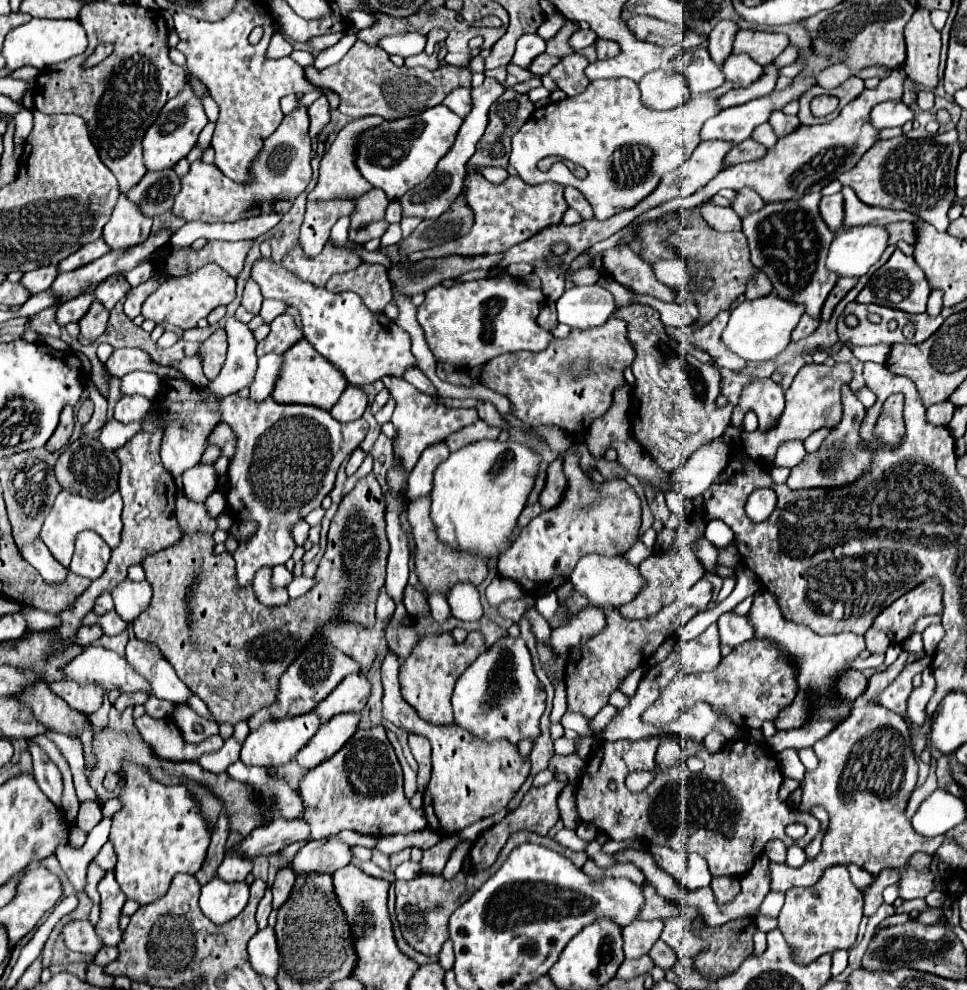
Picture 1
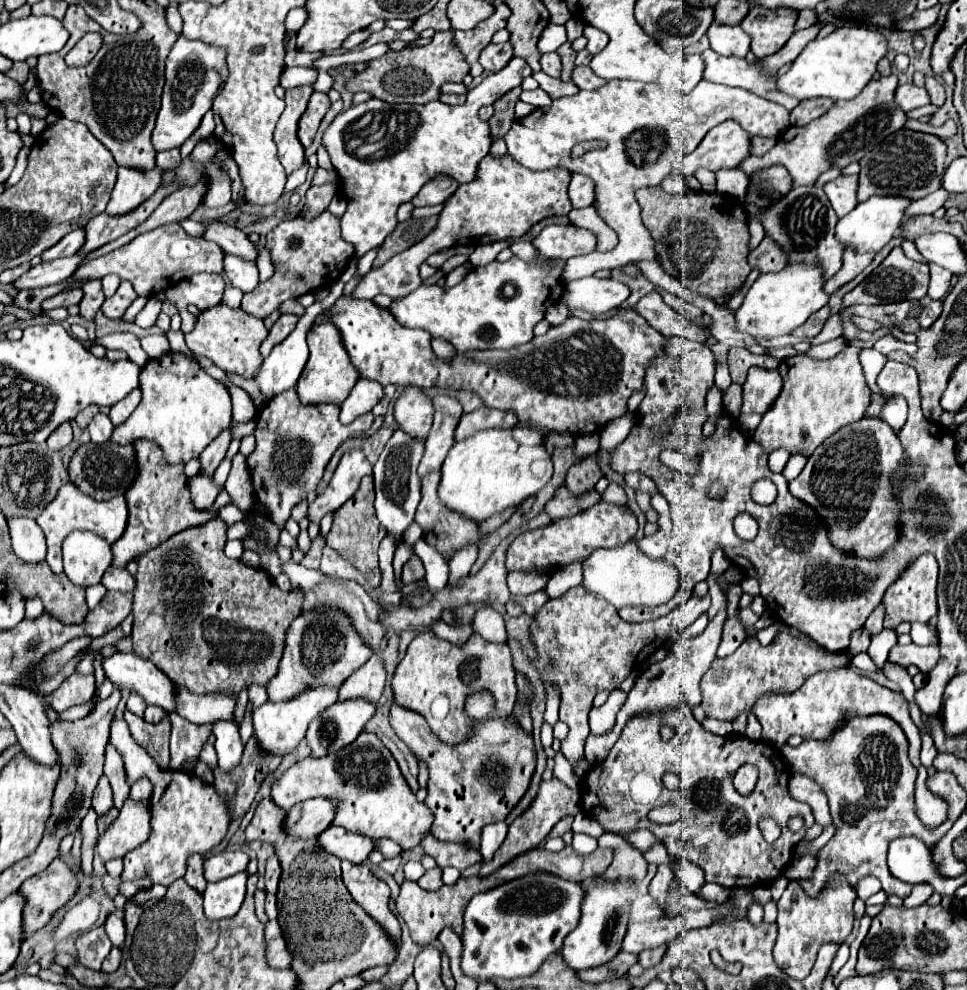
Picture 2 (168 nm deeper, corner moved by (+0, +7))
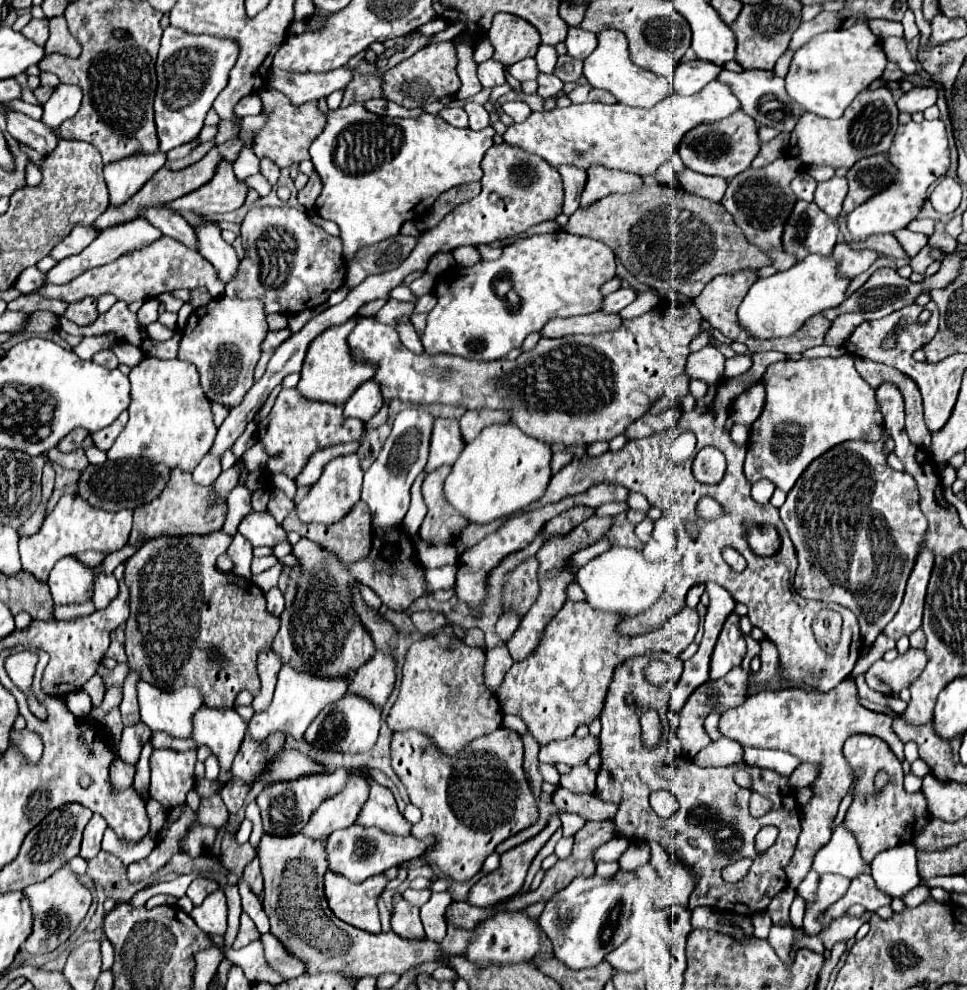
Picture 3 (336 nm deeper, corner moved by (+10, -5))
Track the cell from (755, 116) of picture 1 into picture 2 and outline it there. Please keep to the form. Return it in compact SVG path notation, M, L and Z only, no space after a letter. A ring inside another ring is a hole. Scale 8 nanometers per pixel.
M842 27L824 39L810 41L792 63L790 71L778 77L778 89L798 99L830 97L834 101L854 99L876 73L876 65L888 53L888 43L880 31L864 27Z

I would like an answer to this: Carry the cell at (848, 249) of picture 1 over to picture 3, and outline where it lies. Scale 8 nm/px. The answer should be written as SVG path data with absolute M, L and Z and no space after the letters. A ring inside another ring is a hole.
M940 119L936 121L922 121L898 127L898 135L894 137L894 143L890 147L890 161L898 167L896 181L886 189L874 195L874 199L868 199L860 207L856 207L852 213L846 215L846 227L852 235L854 243L866 241L870 235L882 235L882 233L894 233L898 229L904 229L922 209L922 203L926 199L928 185L946 173L950 165L950 151L948 151L948 139L946 129Z

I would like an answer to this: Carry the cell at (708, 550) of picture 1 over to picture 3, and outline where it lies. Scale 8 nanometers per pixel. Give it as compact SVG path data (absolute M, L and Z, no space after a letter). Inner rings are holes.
M730 613L710 661L710 679L724 677L732 667L738 667L746 655L746 641L738 627L738 615Z

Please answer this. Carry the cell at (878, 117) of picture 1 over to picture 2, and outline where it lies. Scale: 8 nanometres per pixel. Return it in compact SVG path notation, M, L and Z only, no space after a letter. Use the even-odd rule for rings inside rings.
M900 85L896 89L896 105L900 105L904 111L922 107L930 103L930 95L924 87L916 87L916 85Z

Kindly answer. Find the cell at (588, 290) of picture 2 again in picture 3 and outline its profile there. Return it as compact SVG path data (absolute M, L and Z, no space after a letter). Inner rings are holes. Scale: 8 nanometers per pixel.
M618 289L618 291L614 291L614 293L610 293L610 295L606 295L602 299L600 311L604 311L604 313L618 313L626 305L630 305L634 299L636 299L636 293L632 289Z

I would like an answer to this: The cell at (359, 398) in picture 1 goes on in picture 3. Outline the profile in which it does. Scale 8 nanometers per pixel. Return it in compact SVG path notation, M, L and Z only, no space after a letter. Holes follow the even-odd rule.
M366 381L346 401L344 415L354 417L354 419L362 419L366 423L380 411L382 403L384 403L384 399L382 399L378 387L374 387L374 383L370 383L370 381Z

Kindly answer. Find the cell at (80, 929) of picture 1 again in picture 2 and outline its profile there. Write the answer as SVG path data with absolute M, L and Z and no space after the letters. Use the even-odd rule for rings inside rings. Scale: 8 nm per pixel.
M94 927L78 937L76 949L78 949L78 963L82 963L92 971L100 971L102 961L108 957L108 951L112 949L112 943L102 927Z

